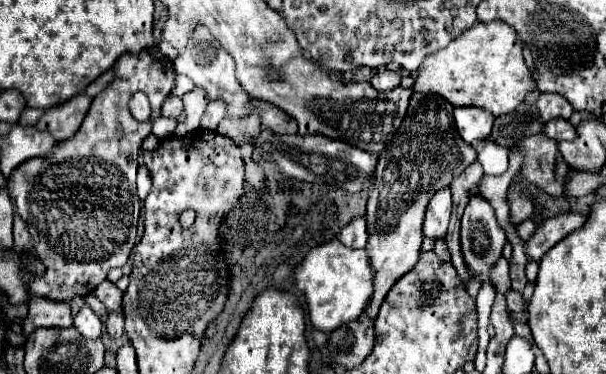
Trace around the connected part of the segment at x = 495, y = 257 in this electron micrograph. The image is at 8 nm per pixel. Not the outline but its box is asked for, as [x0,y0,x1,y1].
[461,195,507,283]

